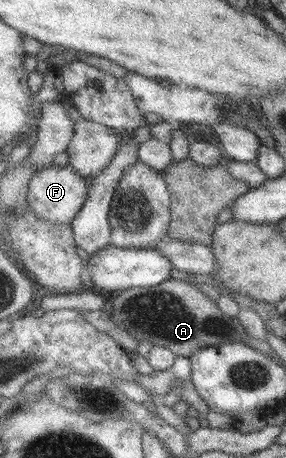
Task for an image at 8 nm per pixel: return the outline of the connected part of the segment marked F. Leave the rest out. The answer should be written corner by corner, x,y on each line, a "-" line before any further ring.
69,164
52,165
38,171
29,182
28,204
40,220
54,222
54,225
68,225
79,216
89,197
88,184

